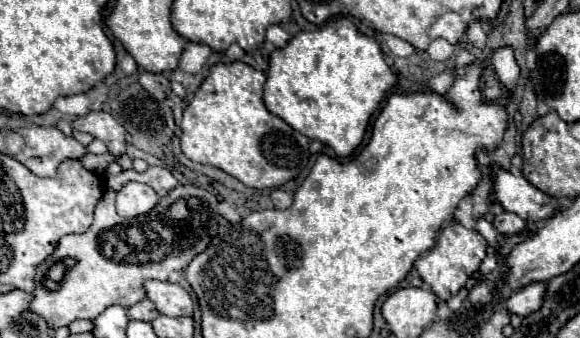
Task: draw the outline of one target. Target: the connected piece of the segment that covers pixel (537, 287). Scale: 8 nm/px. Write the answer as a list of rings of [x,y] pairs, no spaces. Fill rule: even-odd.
[[[531,283],[527,285],[527,289],[519,289],[519,293],[513,293],[507,299],[507,309],[515,315],[527,317],[531,313],[535,313],[535,309],[539,309],[539,305],[543,305],[543,293],[545,293],[545,283]]]

